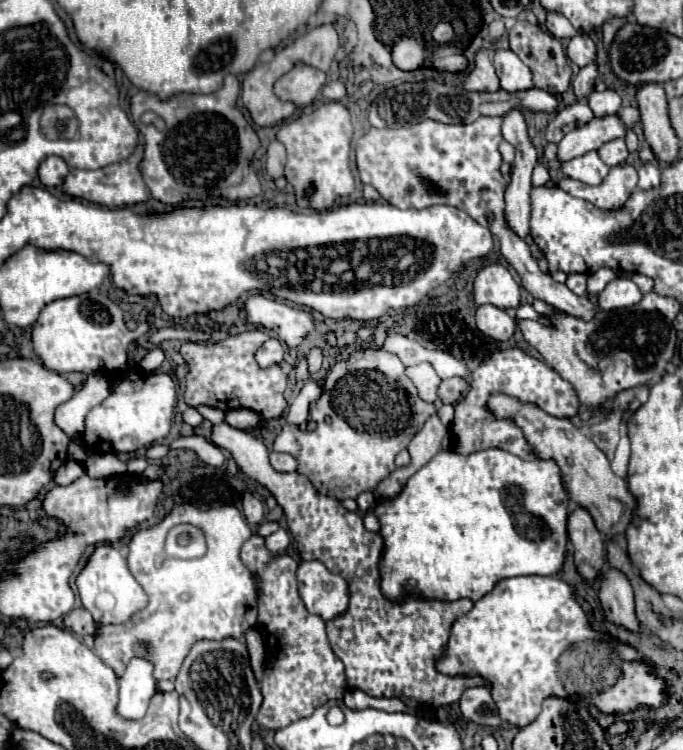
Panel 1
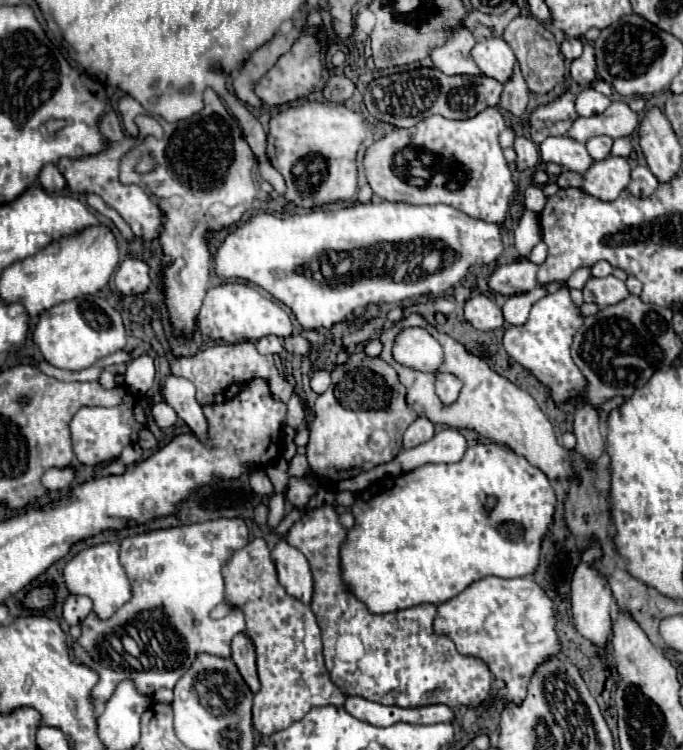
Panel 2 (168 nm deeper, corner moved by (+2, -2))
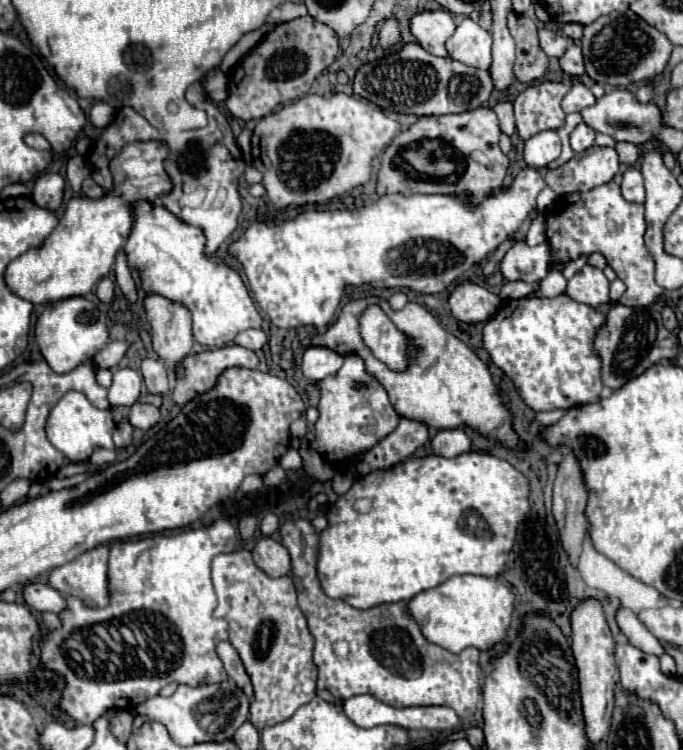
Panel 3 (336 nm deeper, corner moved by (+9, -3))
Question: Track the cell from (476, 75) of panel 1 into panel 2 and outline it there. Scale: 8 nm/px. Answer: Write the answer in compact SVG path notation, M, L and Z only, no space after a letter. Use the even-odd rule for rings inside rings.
M454 28L452 38L446 46L432 52L434 66L448 76L474 76L480 78L482 72L472 58L472 48L476 46L476 38L466 28Z

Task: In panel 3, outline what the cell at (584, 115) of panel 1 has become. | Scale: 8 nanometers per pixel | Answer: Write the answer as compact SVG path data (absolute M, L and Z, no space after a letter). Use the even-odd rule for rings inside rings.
M543 81L539 85L529 85L515 99L515 121L521 139L533 137L545 129L561 129L565 123L565 113L561 109L561 99L569 87L565 83Z

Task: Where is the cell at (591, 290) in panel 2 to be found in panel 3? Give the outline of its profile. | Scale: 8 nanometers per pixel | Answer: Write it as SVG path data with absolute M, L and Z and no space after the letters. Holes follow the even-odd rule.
M583 265L581 271L577 271L569 281L567 281L567 295L579 303L585 305L603 305L609 301L609 281L603 275L601 269L593 265Z

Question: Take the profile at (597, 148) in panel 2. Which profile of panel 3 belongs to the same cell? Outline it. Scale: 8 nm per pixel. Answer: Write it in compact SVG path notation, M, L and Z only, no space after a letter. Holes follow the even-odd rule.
M579 123L575 127L575 131L569 135L569 143L571 143L571 149L575 153L581 153L583 149L593 147L593 143L595 143L595 131L587 123Z

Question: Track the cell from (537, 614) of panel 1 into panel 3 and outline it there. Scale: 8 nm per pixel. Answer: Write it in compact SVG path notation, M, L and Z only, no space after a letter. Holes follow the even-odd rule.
M453 575L441 585L413 595L407 601L407 611L431 643L451 653L459 653L465 647L489 649L505 637L505 629L513 611L513 595L497 579L479 575Z

